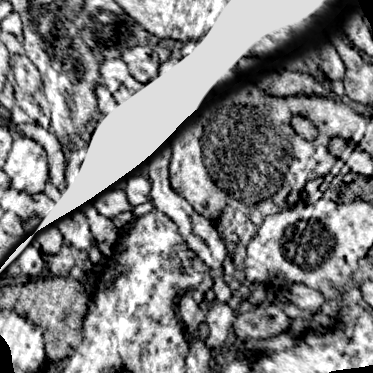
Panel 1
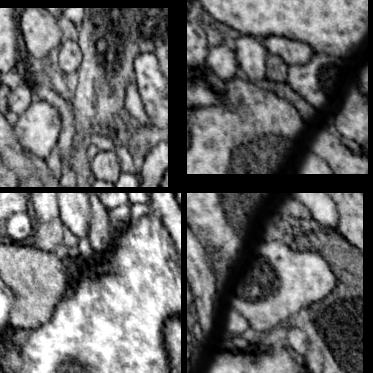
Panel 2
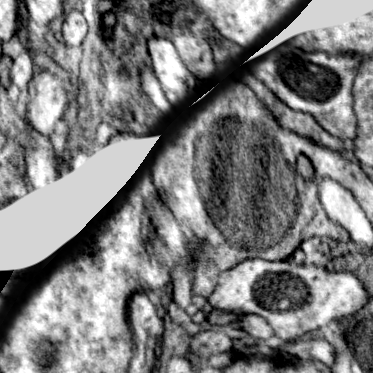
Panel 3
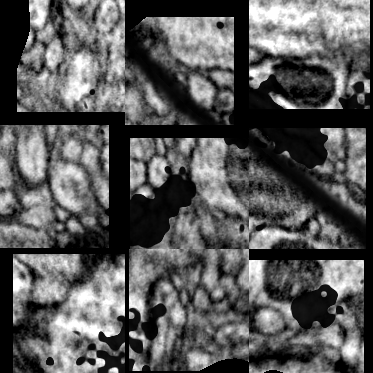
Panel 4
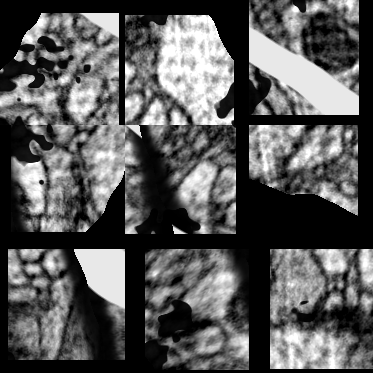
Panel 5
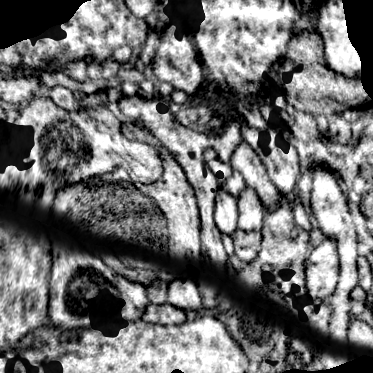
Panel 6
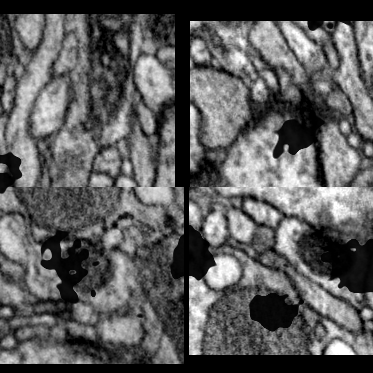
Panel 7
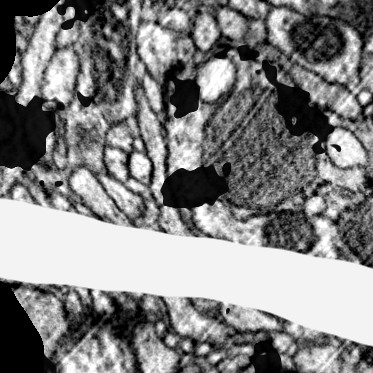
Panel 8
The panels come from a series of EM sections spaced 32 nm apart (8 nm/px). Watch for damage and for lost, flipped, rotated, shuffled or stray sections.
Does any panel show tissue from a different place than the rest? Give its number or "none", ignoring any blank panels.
none

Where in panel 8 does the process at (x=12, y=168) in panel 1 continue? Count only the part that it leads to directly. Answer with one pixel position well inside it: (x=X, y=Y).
(x=57, y=90)

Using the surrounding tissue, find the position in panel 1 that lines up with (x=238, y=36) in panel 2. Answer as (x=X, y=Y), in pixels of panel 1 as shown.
(x=183, y=45)

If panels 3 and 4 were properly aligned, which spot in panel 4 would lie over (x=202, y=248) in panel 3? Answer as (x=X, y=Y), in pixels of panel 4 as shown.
(x=234, y=228)

